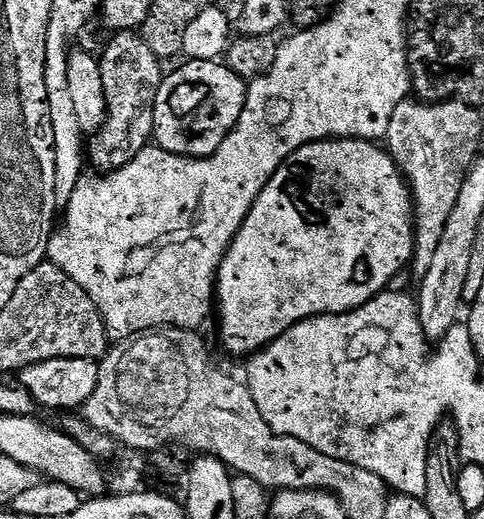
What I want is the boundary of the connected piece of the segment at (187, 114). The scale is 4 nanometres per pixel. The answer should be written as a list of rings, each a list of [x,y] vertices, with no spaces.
[[[194,60],[184,62],[179,71],[163,78],[158,86],[154,102],[153,142],[173,155],[189,155],[192,159],[208,159],[217,153],[220,145],[230,136],[231,129],[237,125],[238,118],[246,104],[247,80],[242,79],[225,62]]]

